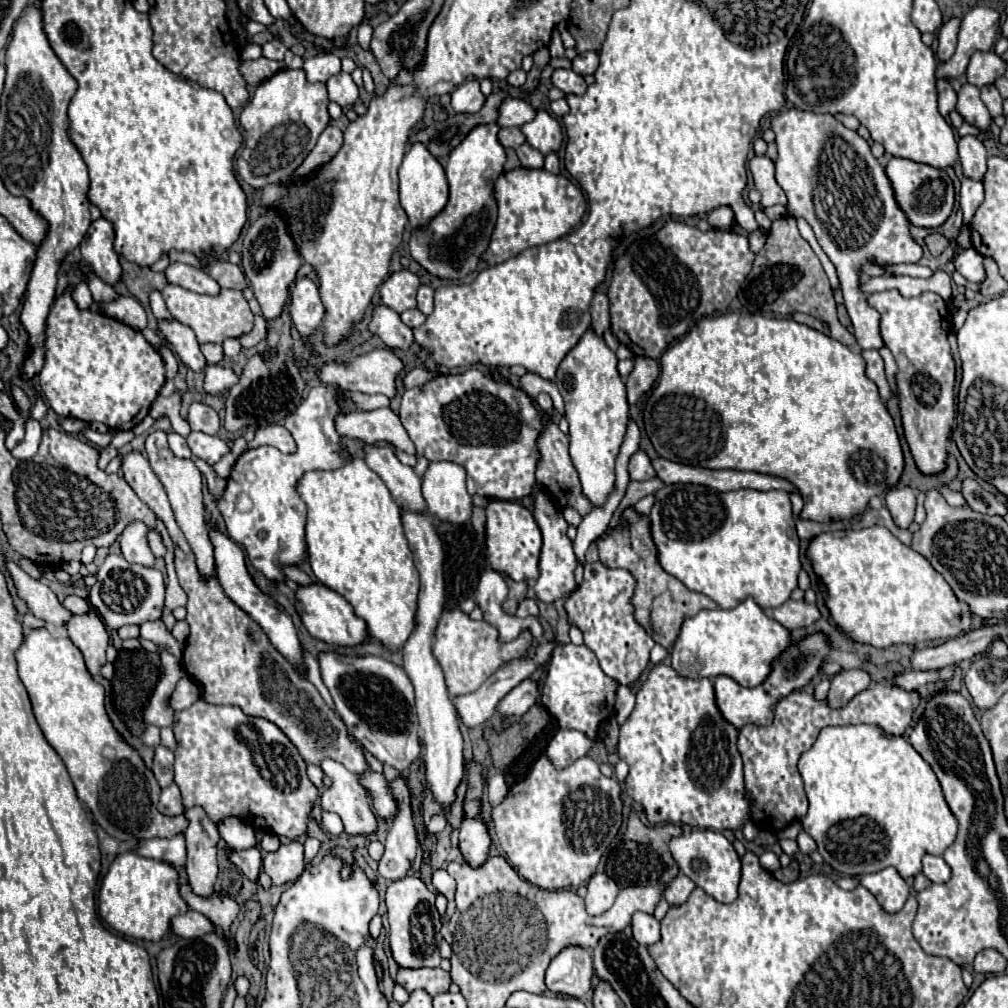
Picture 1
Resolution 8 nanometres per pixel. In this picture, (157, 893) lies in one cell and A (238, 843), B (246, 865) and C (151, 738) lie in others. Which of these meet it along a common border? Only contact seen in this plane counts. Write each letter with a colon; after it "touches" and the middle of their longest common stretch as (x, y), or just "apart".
A: apart
B: apart
C: apart

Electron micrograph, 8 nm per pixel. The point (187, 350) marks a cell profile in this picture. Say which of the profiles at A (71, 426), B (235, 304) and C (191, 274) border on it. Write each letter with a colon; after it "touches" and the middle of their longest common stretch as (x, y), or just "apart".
A: apart
B: touches (188, 327)
C: apart

